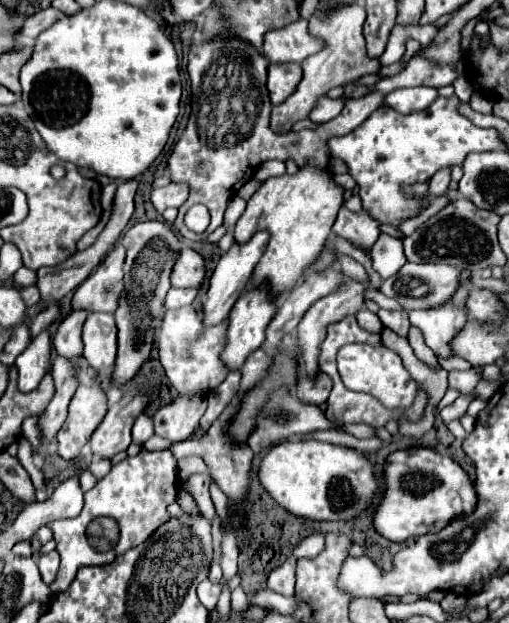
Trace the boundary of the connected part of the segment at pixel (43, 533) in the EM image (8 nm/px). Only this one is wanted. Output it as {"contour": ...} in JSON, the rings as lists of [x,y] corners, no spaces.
{"contour":[[[47,526],[39,528],[39,530],[35,532],[35,536],[31,538],[31,550],[33,550],[33,558],[35,558],[35,560],[39,560],[39,548],[41,548],[47,540],[51,540],[51,530],[49,530]]]}

